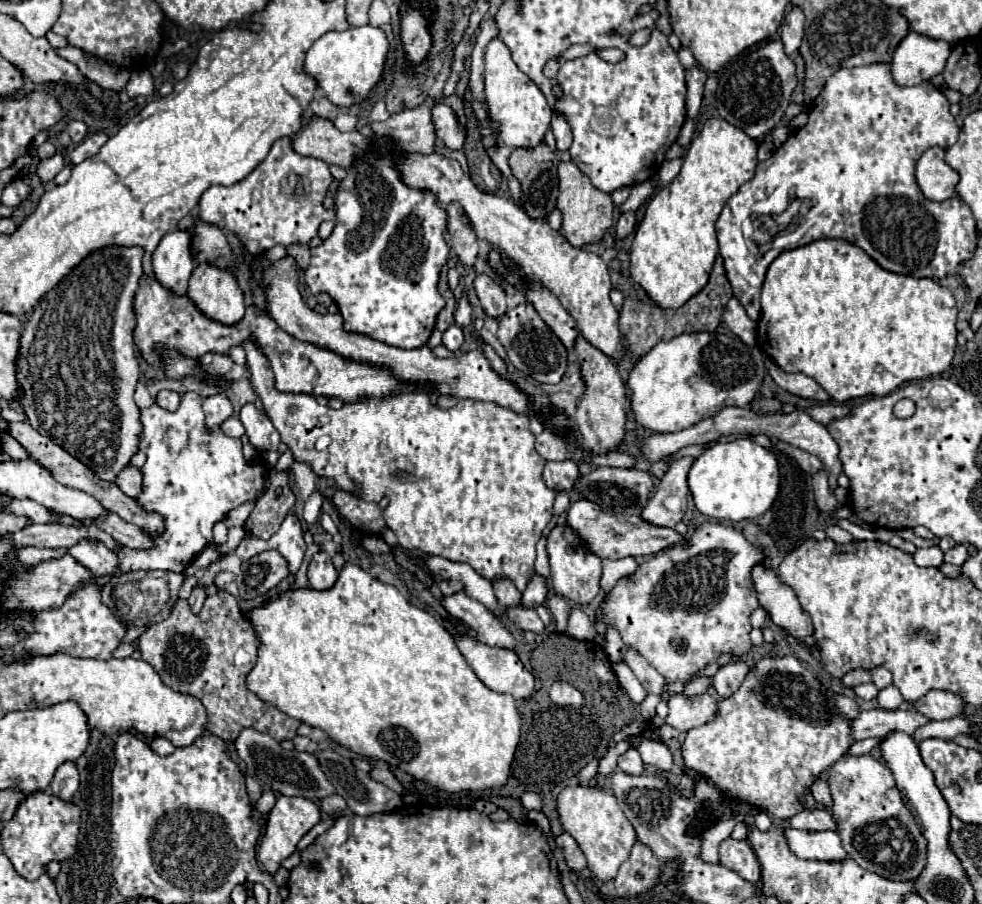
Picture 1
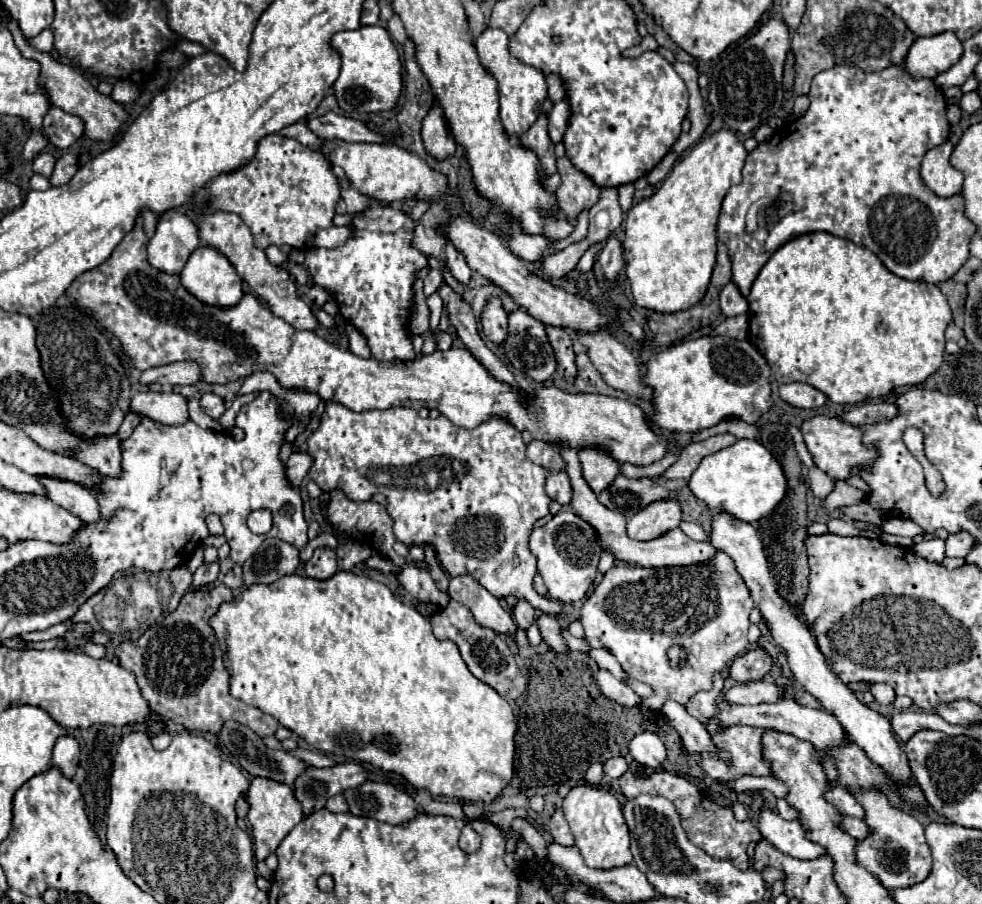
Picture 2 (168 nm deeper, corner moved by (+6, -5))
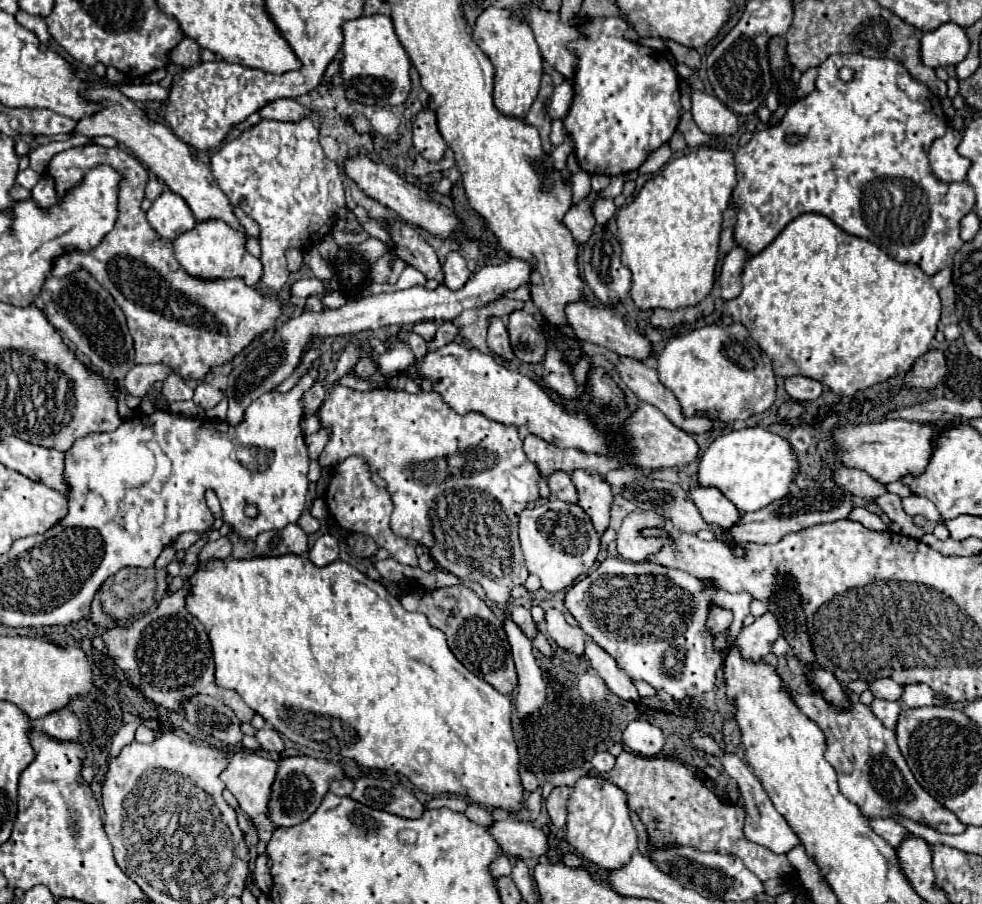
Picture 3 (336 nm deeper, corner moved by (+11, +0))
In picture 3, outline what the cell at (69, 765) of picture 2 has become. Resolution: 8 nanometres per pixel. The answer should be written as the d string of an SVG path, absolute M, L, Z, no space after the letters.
M69 707L63 711L55 711L55 715L47 715L39 721L39 729L57 741L77 741L79 739L79 719L73 715Z

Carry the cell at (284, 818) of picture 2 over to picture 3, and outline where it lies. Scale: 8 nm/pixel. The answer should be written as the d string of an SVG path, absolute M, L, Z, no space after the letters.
M239 751L239 753L235 753L231 757L227 769L221 773L221 781L235 795L235 799L239 801L239 807L251 817L259 841L265 841L265 843L269 843L269 839L273 837L273 833L277 829L275 823L269 817L269 813L271 813L269 811L271 785L275 781L275 773L277 773L277 763L275 761L271 761L267 757L261 757L261 755L255 755L251 751Z

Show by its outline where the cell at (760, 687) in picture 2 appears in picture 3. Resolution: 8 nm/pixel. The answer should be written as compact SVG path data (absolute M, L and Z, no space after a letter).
M789 691L789 697L793 703L805 713L811 721L817 723L817 727L825 733L827 749L825 759L831 763L831 767L839 775L839 789L841 793L853 801L863 815L867 817L893 817L903 815L909 817L921 825L927 825L931 829L937 829L941 833L963 833L965 825L959 823L959 819L947 811L943 805L939 805L913 777L909 771L893 731L887 731L879 719L875 719L873 711L863 705L855 703L847 715L835 711L827 701L823 701L819 691L813 691L811 695L801 695L797 691Z

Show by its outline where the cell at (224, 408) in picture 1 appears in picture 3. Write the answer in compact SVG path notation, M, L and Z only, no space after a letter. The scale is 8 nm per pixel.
M201 383L201 385L195 389L193 403L199 405L201 409L213 409L221 399L223 399L223 393L221 393L219 389L211 387L209 383Z

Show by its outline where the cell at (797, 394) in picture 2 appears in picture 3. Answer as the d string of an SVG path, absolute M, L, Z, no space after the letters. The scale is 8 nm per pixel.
M795 375L795 377L785 379L785 391L791 395L791 399L801 403L801 401L817 399L821 395L821 391L823 391L823 385L819 381L815 381L815 379Z

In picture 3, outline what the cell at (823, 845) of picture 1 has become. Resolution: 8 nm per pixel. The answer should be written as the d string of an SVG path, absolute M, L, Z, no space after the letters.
M693 731L691 733L691 743L693 743L695 749L699 749L699 751L703 751L707 755L713 755L723 765L723 769L737 781L739 791L741 791L741 799L743 799L743 807L745 807L745 813L747 813L747 823L745 823L745 835L747 835L747 839L751 839L757 845L763 845L763 847L771 849L773 853L789 853L791 849L795 849L797 845L801 845L799 837L789 827L789 823L785 821L785 817L781 813L777 813L777 809L773 807L773 801L769 799L769 795L763 789L763 785L759 783L759 779L751 773L751 769L735 753L723 751L719 747L719 743L711 735L707 735L703 731Z

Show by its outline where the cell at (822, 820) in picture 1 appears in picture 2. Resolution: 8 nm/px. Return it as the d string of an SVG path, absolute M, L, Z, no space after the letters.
M844 816L842 828L844 828L850 836L854 836L854 838L858 838L858 840L862 840L864 836L870 836L868 824L864 824L864 820L858 820L858 818L852 818L852 816Z

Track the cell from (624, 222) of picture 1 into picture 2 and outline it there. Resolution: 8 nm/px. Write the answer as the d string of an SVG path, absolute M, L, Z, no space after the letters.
M608 238L604 248L598 254L598 264L602 268L604 278L614 284L620 276L620 270L624 268L624 258L622 258L622 244L618 238Z

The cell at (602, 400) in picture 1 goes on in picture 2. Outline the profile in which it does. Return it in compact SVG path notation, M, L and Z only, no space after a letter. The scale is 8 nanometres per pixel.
M582 448L578 458L582 464L582 476L596 494L608 488L608 484L612 484L612 480L620 474L618 462L600 448Z

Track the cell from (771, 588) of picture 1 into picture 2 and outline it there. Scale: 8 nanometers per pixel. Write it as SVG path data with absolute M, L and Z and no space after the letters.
M718 512L718 514L712 516L710 544L716 550L726 552L734 560L736 570L744 578L744 582L750 590L750 596L756 602L756 608L762 612L762 618L768 622L776 644L786 650L790 670L792 670L794 678L802 684L802 688L808 690L830 714L834 714L836 720L840 720L848 738L854 740L870 756L872 762L882 766L892 780L896 780L900 784L906 784L906 780L912 776L912 772L910 772L908 758L906 758L906 752L904 752L904 744L900 740L896 740L896 734L892 732L890 720L884 718L882 714L870 710L864 702L860 702L858 696L836 676L836 672L832 672L828 660L820 652L820 648L818 648L816 640L812 638L810 630L806 628L806 624L802 624L792 614L790 606L780 598L780 594L776 590L776 582L774 582L770 570L768 570L768 562L766 562L766 556L764 556L764 546L762 546L762 540L760 540L758 532L748 522L736 520L728 512Z

